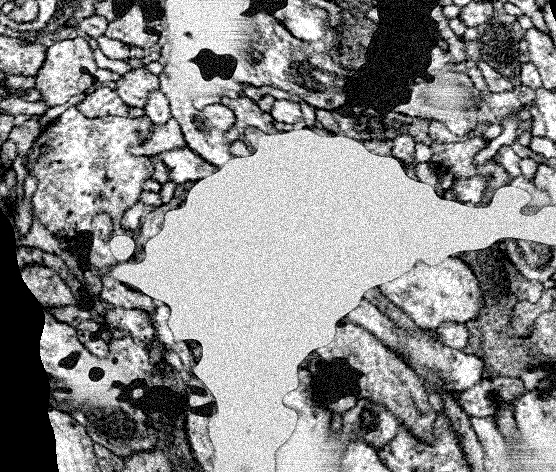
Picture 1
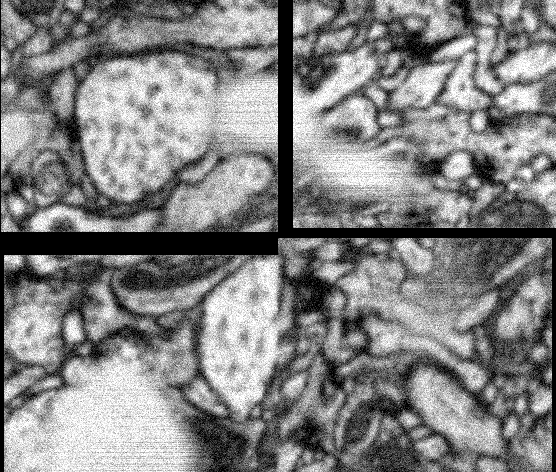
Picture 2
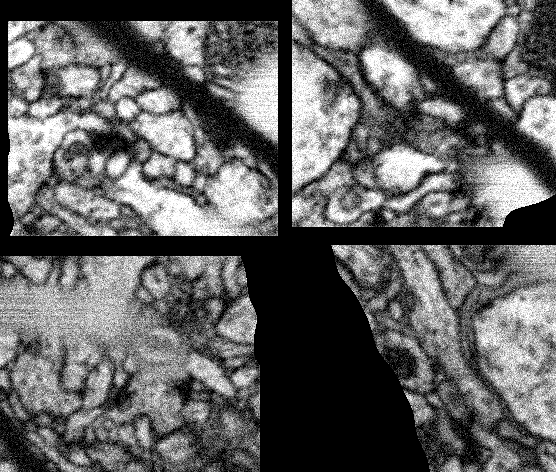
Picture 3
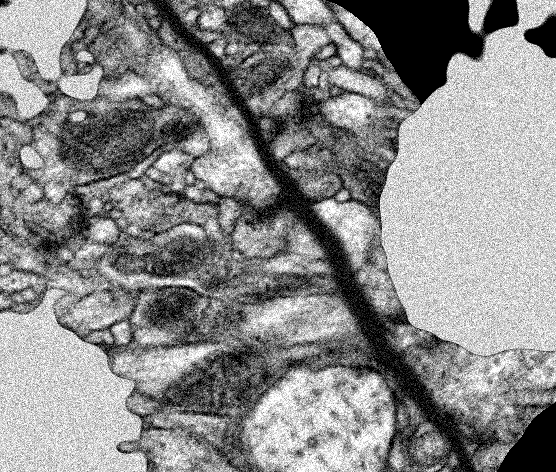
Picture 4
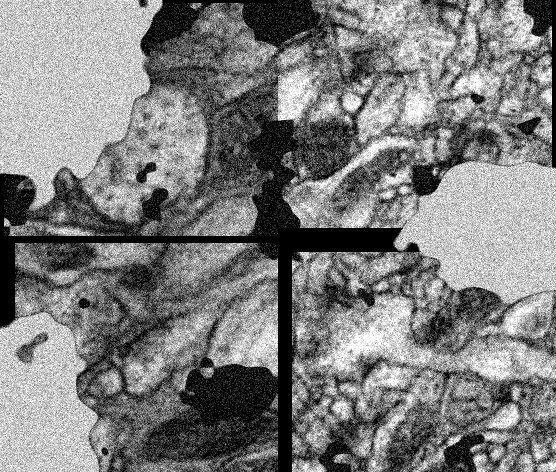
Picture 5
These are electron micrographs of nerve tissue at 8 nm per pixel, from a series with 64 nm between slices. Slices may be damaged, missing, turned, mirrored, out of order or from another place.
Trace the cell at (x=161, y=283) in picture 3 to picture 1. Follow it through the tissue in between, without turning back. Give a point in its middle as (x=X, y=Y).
(x=476, y=13)

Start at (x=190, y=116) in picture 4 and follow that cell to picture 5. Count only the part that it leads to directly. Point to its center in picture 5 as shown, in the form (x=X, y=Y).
(x=434, y=328)

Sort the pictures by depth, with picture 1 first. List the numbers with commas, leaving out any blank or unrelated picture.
1, 5, 4, 2, 3

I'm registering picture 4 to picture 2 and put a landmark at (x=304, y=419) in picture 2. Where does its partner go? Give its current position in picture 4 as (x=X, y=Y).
(x=307, y=123)

